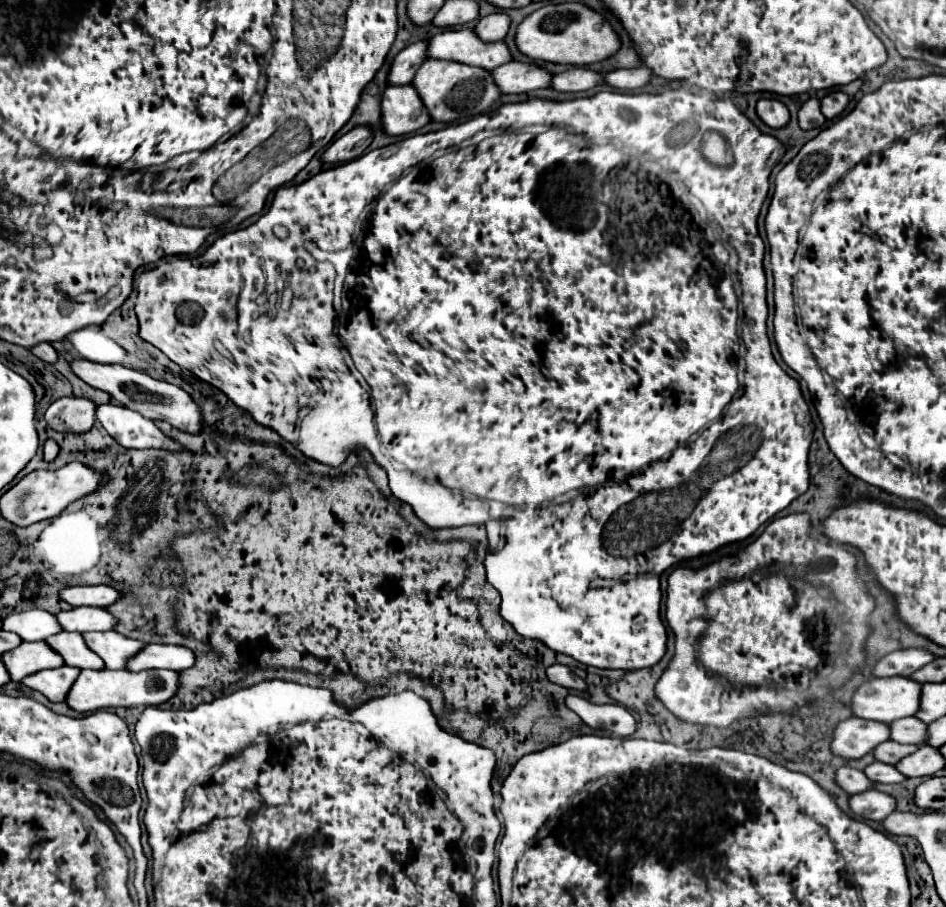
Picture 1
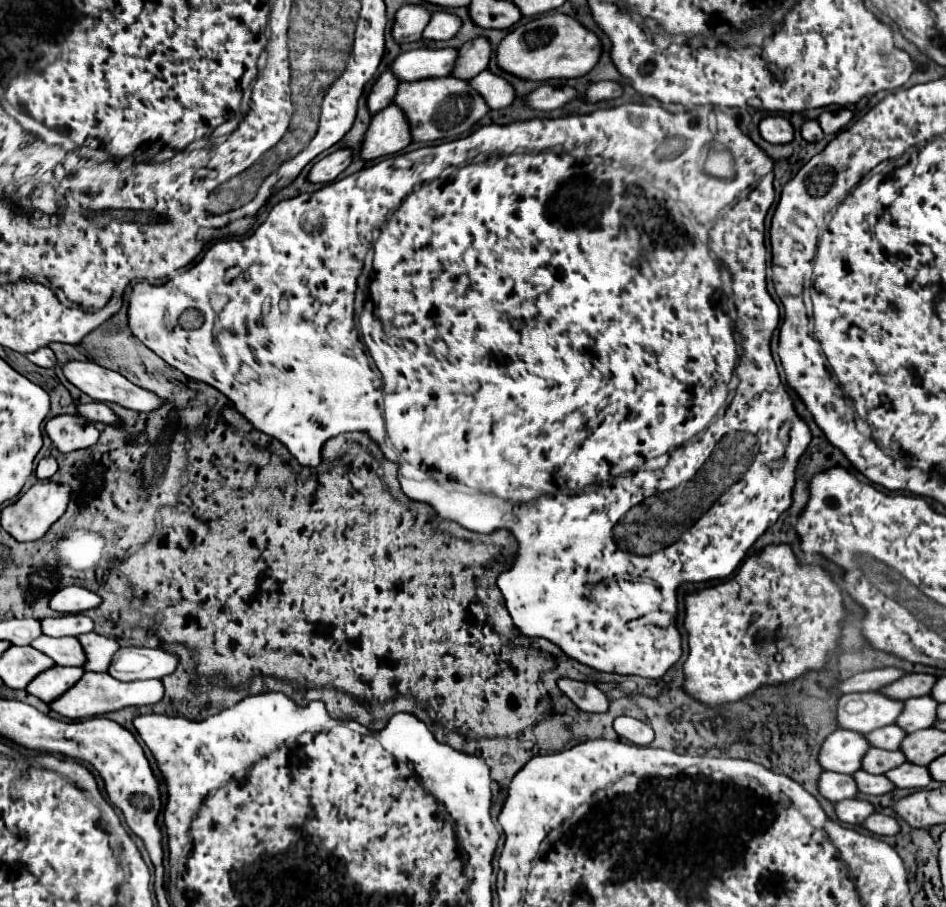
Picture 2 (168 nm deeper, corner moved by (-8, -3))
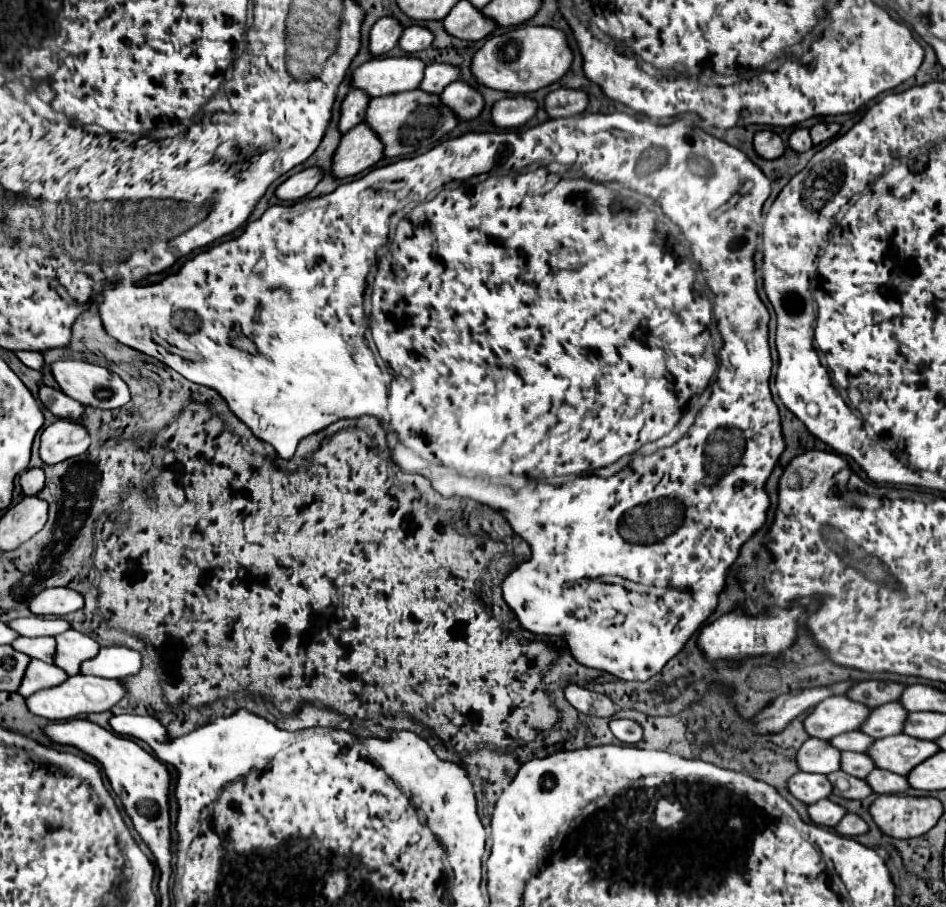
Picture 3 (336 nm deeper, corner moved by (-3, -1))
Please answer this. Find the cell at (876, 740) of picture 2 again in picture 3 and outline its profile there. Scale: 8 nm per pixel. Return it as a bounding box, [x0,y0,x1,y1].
[830,730,874,752]

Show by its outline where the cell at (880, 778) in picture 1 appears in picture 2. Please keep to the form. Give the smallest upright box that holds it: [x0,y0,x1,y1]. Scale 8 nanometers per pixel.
[853,770,895,794]

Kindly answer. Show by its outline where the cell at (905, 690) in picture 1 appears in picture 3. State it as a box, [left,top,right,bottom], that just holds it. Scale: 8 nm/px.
[804,696,868,740]

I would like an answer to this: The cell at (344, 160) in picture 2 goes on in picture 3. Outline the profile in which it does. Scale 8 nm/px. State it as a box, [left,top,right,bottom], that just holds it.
[276,168,322,202]

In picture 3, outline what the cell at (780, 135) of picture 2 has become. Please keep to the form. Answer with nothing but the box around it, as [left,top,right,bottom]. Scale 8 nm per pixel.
[754,130,786,160]

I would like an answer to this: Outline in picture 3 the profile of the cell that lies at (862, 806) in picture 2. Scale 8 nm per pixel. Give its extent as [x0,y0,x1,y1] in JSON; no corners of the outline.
[808,800,846,828]

